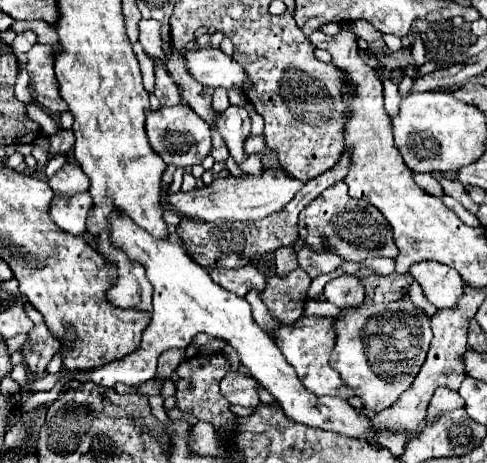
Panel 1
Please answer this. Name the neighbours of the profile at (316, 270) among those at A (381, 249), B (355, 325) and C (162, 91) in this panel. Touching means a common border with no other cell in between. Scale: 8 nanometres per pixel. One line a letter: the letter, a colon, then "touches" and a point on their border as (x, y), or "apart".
A: touches (325, 251)
B: apart
C: apart

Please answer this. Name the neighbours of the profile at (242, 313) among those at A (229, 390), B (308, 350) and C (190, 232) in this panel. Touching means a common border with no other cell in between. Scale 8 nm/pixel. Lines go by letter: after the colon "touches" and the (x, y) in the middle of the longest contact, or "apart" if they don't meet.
A: touches (251, 376)
B: touches (295, 371)
C: touches (194, 260)

